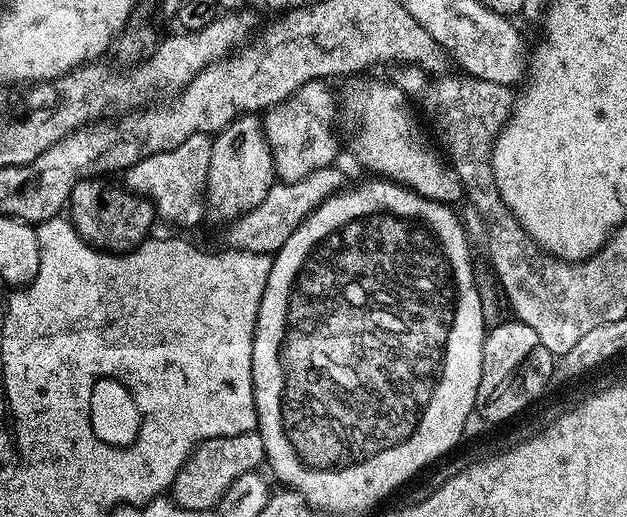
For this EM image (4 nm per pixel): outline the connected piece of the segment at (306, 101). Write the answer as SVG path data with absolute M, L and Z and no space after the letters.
M315 79L302 89L298 89L286 101L269 107L263 112L262 122L274 169L279 182L293 183L310 177L323 167L331 167L337 162L340 139L336 136L336 95L327 82Z

